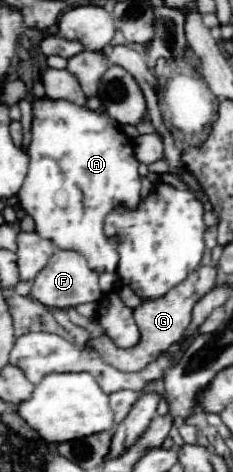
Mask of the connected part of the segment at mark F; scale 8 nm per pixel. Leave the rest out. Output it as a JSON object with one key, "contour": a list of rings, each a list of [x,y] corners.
{"contour":[[[56,250],[46,268],[40,270],[40,274],[36,276],[30,296],[48,308],[72,308],[82,302],[98,302],[102,298],[102,290],[98,284],[98,272],[88,268],[86,258],[82,254]]]}

